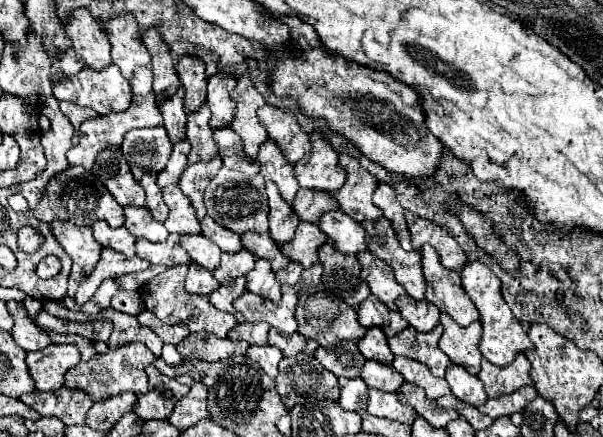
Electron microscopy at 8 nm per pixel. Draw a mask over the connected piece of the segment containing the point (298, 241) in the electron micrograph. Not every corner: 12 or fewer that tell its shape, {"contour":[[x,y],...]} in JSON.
{"contour":[[301,221],[281,251],[305,269],[317,261],[325,233]]}

